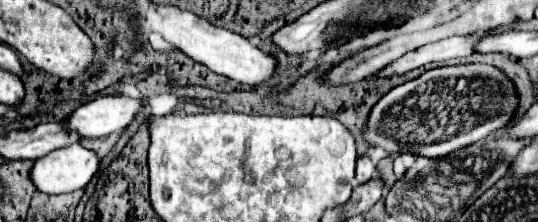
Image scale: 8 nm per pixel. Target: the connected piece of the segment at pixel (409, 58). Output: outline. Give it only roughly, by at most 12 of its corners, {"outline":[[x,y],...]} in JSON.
{"outline":[[476,35],[453,36],[395,59],[373,77],[403,75],[473,54]]}

